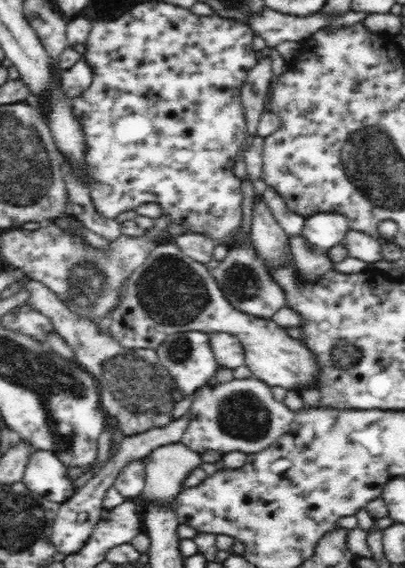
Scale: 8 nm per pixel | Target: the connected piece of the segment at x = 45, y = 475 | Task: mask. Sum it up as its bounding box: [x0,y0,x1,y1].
[23,450,74,505]

